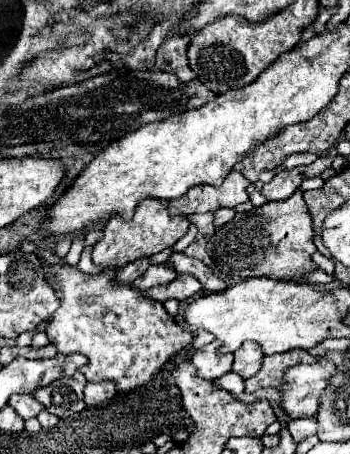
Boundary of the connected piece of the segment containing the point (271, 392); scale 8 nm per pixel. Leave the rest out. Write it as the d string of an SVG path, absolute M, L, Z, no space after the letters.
M266 387L266 389L260 389L260 391L256 391L256 393L252 393L252 395L248 395L248 393L242 393L242 395L238 395L236 397L238 401L242 401L242 403L256 403L256 401L262 401L262 399L266 399L270 405L274 405L274 403L278 403L280 407L282 407L282 391L280 389L274 389L274 387Z

